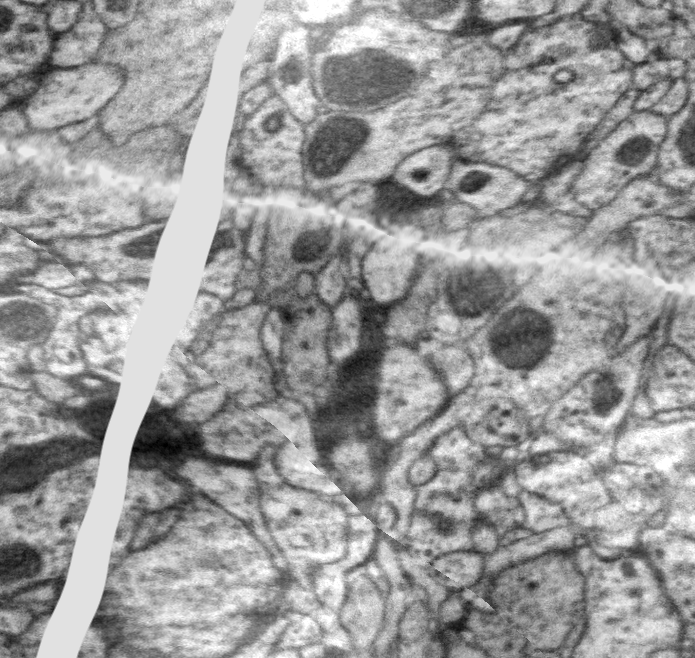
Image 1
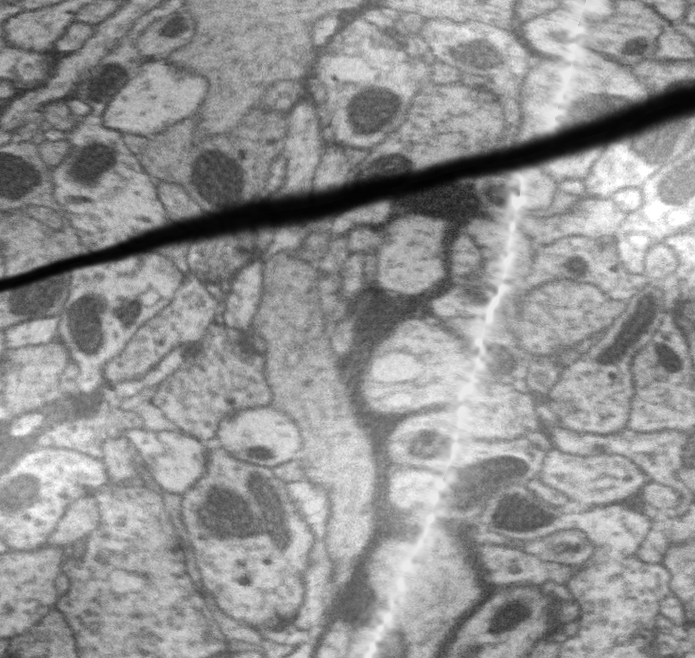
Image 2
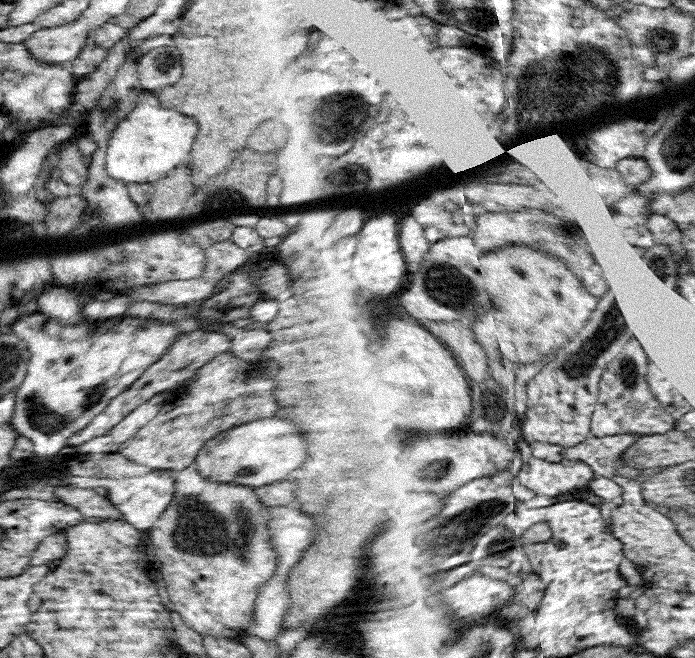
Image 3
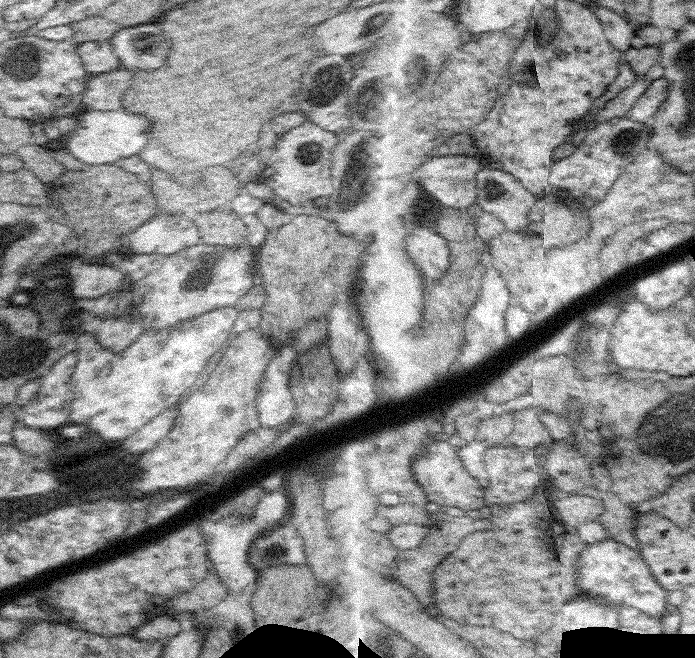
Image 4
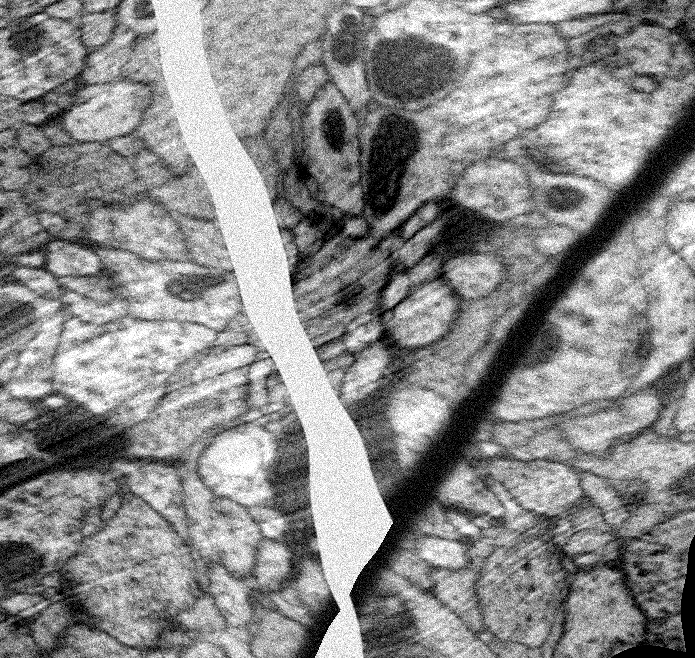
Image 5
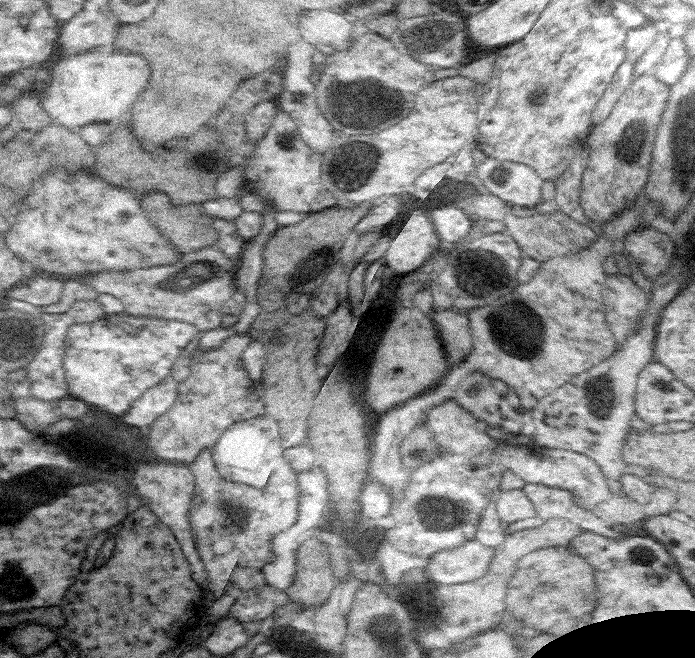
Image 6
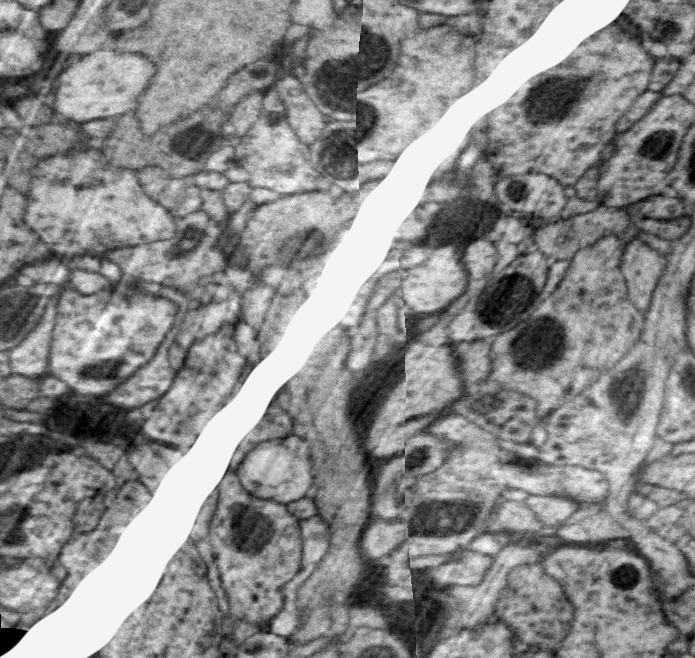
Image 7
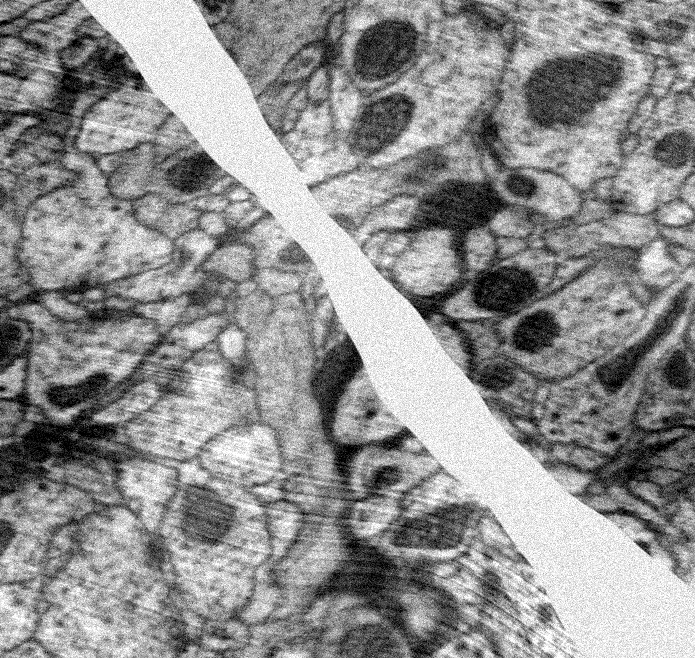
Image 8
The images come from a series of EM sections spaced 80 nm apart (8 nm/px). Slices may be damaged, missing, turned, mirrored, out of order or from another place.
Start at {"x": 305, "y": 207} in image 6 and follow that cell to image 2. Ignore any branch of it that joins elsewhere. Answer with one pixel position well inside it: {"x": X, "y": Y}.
{"x": 302, "y": 146}

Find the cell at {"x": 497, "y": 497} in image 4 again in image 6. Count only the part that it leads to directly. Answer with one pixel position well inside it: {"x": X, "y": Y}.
{"x": 442, "y": 506}

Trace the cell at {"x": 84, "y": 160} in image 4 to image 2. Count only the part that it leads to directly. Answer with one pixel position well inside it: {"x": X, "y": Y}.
{"x": 161, "y": 96}

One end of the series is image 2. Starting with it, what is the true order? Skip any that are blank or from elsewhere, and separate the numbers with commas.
2, 3, 8, 7, 6, 1, 5, 4

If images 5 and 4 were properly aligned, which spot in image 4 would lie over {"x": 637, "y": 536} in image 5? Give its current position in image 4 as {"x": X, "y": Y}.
{"x": 634, "y": 499}

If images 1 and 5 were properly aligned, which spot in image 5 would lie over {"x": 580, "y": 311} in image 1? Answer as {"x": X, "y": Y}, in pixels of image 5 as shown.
{"x": 599, "y": 314}

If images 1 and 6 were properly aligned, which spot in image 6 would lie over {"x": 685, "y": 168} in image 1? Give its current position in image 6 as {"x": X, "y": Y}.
{"x": 678, "y": 169}

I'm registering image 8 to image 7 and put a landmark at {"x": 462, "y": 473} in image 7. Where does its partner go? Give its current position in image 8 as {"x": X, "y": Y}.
{"x": 431, "y": 491}

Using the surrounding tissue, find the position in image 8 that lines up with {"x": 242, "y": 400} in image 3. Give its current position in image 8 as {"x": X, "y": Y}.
{"x": 236, "y": 404}

